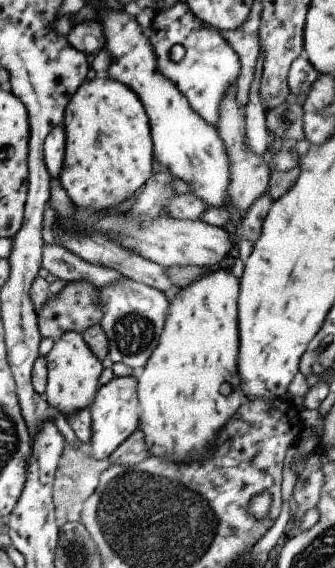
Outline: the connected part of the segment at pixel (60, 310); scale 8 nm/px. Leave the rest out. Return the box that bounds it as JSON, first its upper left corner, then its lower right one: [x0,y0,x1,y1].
[38,280,104,339]

